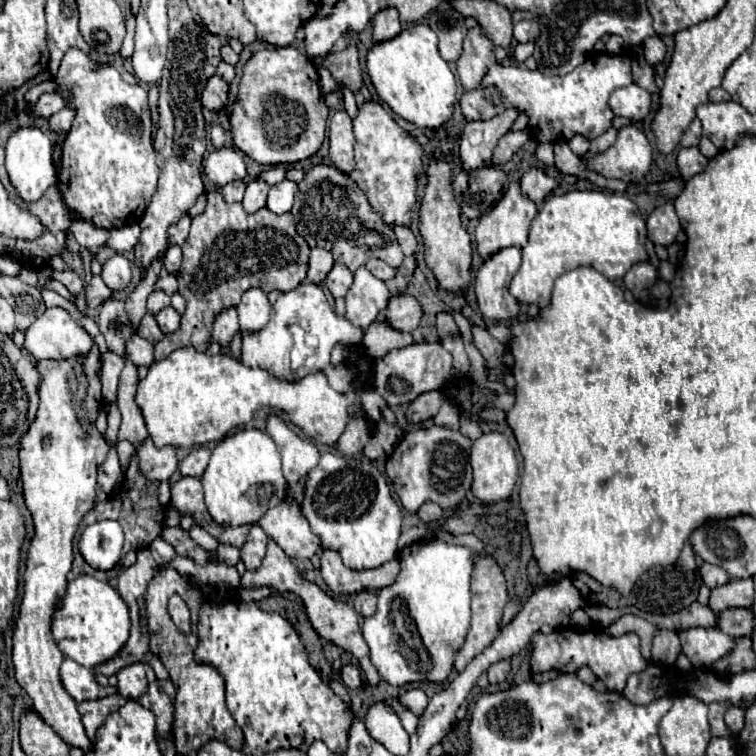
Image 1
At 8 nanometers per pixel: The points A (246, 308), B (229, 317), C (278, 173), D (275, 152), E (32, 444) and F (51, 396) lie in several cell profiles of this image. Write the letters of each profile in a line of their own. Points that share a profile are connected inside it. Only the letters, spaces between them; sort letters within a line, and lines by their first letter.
A
B
C
D
E F

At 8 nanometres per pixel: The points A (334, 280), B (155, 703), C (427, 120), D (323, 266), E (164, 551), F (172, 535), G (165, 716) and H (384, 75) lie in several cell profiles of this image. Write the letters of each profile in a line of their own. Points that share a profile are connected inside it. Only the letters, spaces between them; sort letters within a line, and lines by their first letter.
A
B G
C H
D
E
F

